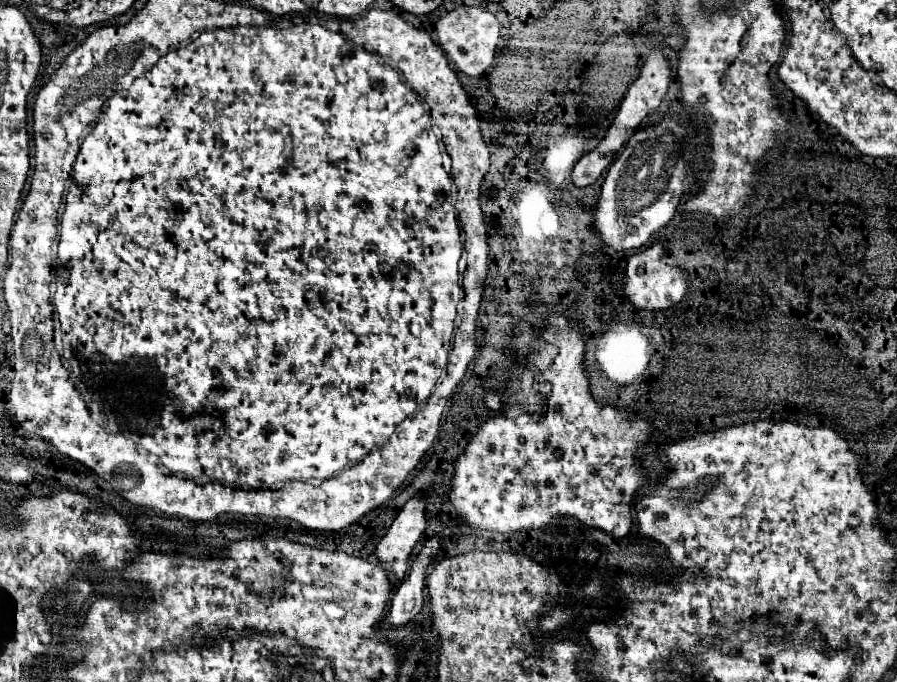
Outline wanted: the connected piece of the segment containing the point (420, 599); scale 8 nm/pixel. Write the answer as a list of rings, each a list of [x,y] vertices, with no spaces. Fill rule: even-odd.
[[[430,537],[424,541],[424,547],[420,549],[416,561],[412,563],[410,573],[404,577],[402,585],[392,597],[390,613],[382,621],[380,629],[388,627],[398,627],[408,623],[414,615],[420,613],[424,605],[424,583],[426,583],[426,569],[434,561],[436,555],[442,553],[442,539],[440,537]]]

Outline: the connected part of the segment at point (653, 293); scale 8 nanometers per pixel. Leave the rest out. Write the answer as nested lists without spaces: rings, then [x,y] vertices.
[[[656,241],[646,251],[632,255],[628,259],[626,267],[626,283],[624,283],[624,297],[636,307],[636,309],[648,309],[648,311],[662,311],[674,307],[686,293],[686,277],[682,277],[682,271],[678,267],[662,263],[662,257],[666,255],[666,249],[662,247],[662,241]]]

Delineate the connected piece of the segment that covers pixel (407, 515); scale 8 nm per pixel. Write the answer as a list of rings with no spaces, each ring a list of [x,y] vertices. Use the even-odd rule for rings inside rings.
[[[424,497],[410,499],[394,519],[386,537],[378,543],[376,555],[388,567],[394,567],[396,577],[404,577],[408,559],[416,543],[424,537],[426,531],[426,501]]]

